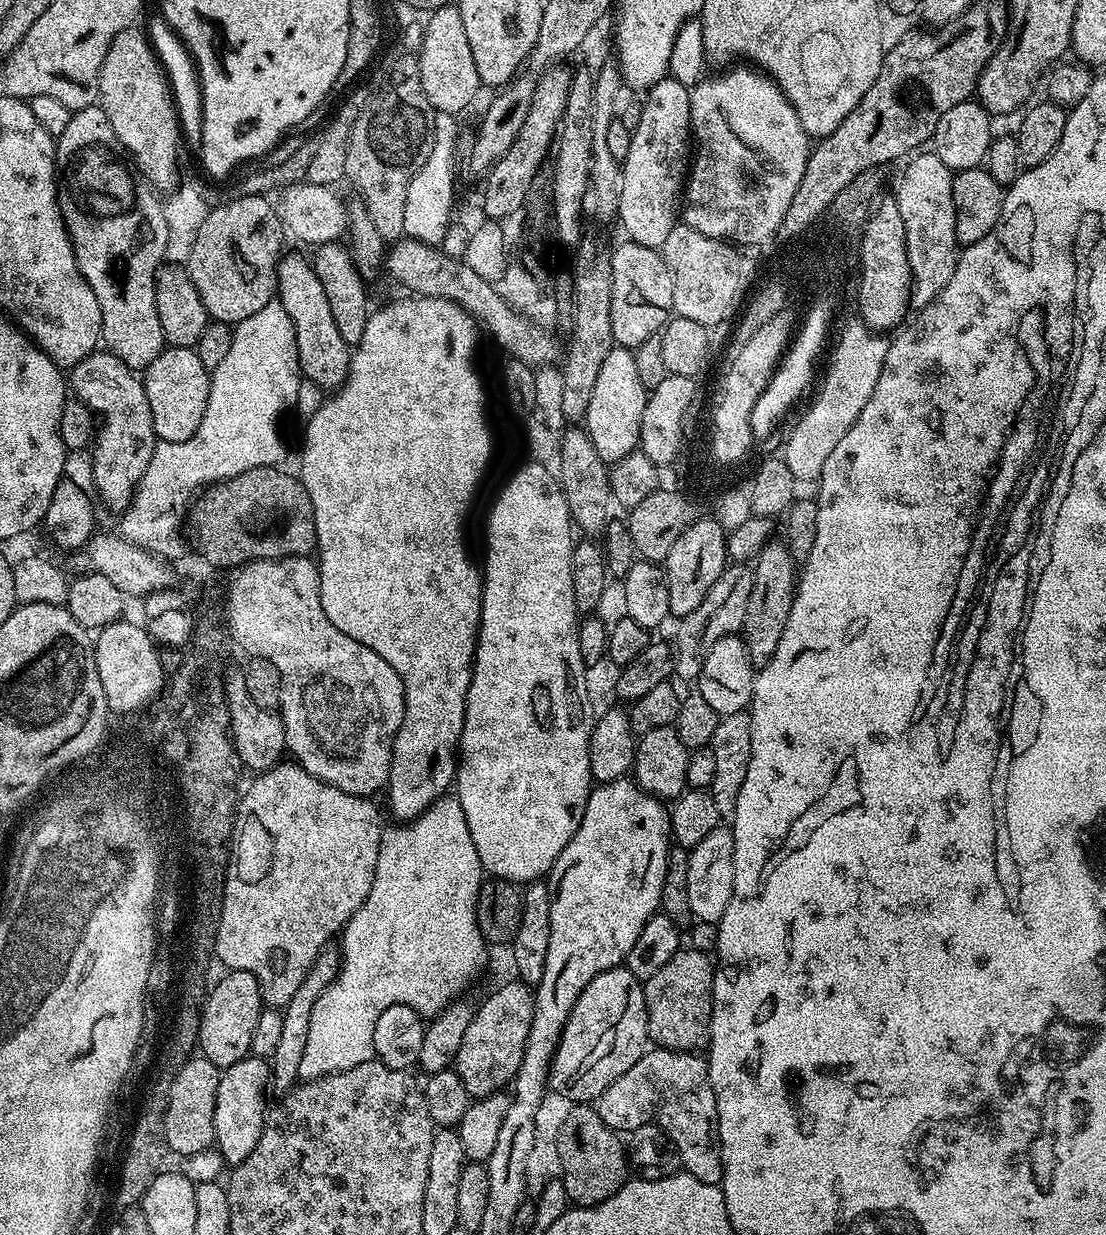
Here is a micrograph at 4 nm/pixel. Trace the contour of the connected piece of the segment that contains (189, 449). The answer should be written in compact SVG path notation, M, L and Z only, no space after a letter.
M273 298L270 302L266 302L266 306L262 306L262 310L258 310L258 314L250 314L250 318L246 318L241 324L233 327L230 351L228 351L225 360L217 368L211 369L206 410L202 414L202 422L198 426L198 430L194 430L194 434L190 434L190 438L186 438L186 442L166 442L162 440L154 446L153 457L146 467L145 476L141 478L141 482L132 496L132 503L123 510L122 515L119 517L121 518L120 528L118 528L119 535L138 546L142 546L147 552L153 552L155 556L163 556L163 554L168 553L168 557L175 557L175 554L180 552L181 537L176 534L176 528L177 526L182 526L184 501L196 498L201 490L213 484L218 484L221 480L229 480L238 474L246 474L246 470L271 468L281 463L280 459L284 456L284 440L280 437L280 419L287 414L288 407L299 398L300 384L302 385L302 373L300 371L298 342L294 334L294 322L290 322L290 314L286 314L286 306L281 304L279 299Z

